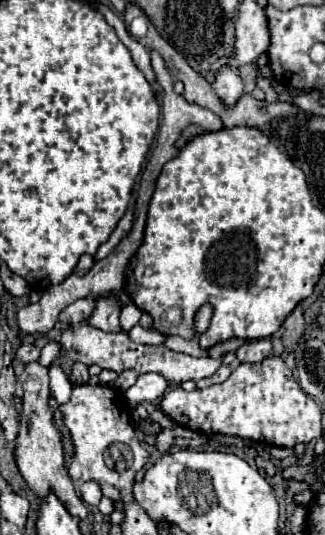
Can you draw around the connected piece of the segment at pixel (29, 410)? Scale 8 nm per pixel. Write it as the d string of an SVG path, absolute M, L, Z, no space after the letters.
M26 363L22 375L18 377L22 383L22 413L20 413L20 427L16 437L16 465L38 497L44 497L48 491L54 491L56 497L64 503L72 517L84 519L88 509L84 507L82 499L76 495L74 483L64 467L64 449L62 449L62 435L54 425L54 411L50 409L50 391L48 391L48 369L40 363Z

